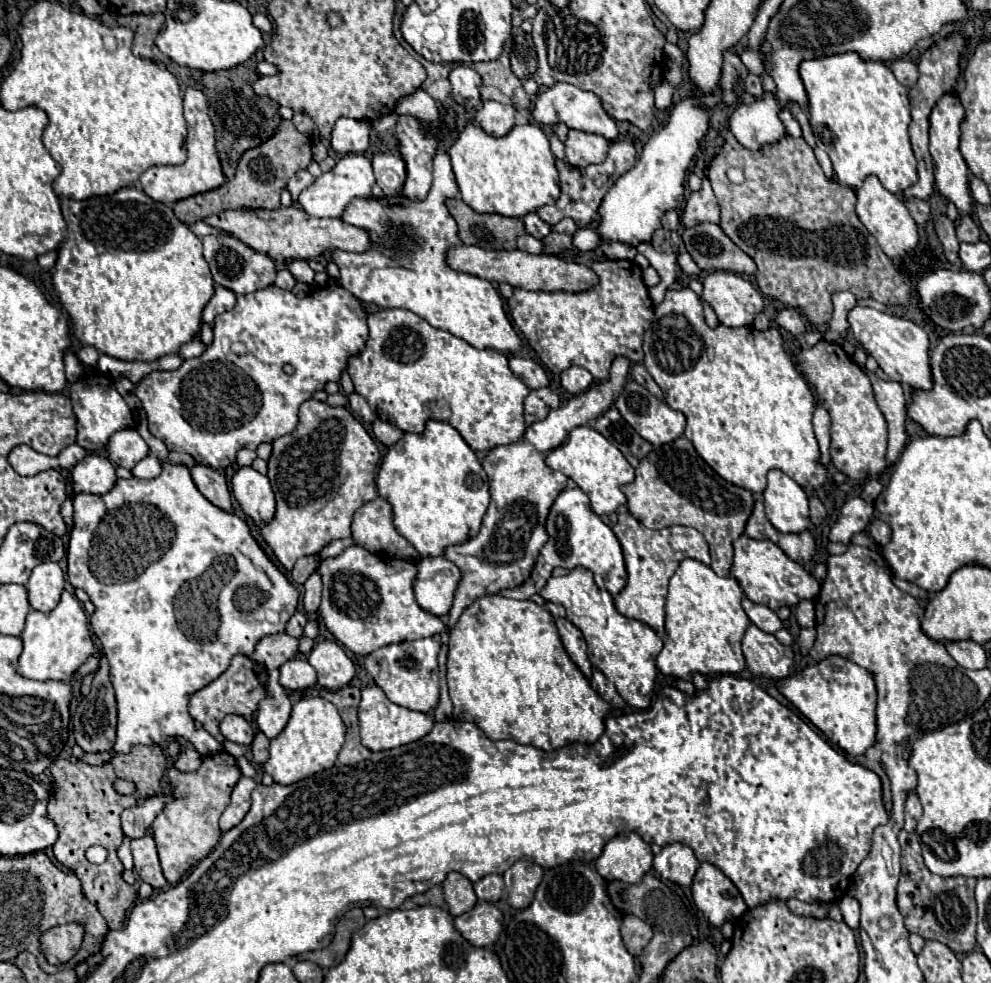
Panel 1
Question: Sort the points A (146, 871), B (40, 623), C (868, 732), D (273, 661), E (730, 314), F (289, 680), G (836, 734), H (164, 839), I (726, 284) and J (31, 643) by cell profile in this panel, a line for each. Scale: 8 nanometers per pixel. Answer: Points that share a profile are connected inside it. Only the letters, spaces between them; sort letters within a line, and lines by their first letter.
A
B J
C G
D
E I
F
H

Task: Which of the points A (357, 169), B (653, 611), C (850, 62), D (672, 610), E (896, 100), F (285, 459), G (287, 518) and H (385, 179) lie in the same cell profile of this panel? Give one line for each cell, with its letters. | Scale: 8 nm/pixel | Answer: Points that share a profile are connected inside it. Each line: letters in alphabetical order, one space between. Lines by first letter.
A
B
C E
D
F G
H

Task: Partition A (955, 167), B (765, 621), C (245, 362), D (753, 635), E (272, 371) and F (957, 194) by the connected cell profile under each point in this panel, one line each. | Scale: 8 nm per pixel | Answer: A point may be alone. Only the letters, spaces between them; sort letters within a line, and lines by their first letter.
A F
B
C E
D

